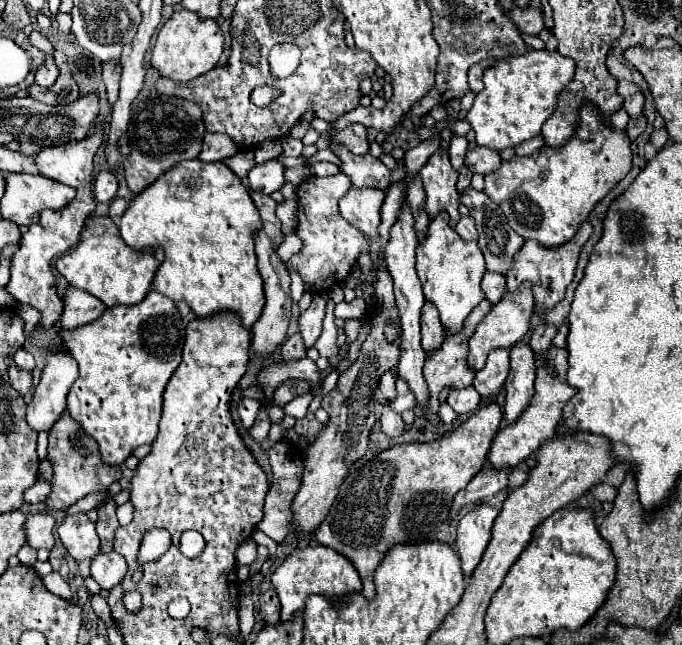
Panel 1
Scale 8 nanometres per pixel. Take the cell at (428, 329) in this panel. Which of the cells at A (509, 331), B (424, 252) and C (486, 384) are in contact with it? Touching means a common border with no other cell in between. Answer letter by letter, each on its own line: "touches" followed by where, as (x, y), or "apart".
A: apart
B: touches (439, 315)
C: apart

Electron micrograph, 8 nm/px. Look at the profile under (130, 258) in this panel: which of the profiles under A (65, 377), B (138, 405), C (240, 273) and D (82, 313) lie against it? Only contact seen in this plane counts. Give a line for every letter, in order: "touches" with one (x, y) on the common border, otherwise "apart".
A: apart
B: touches (130, 304)
C: touches (142, 250)
D: touches (90, 294)

